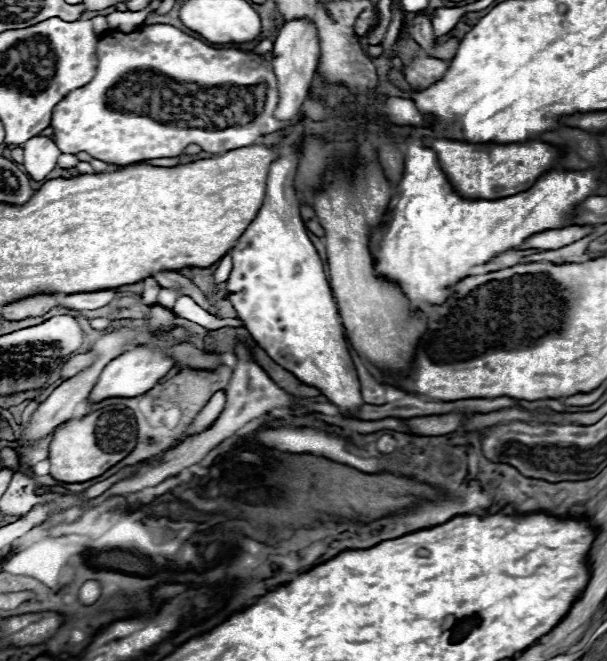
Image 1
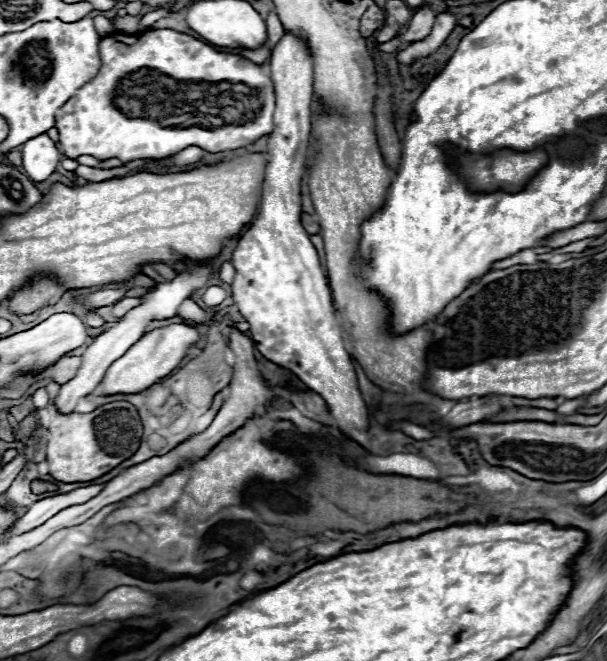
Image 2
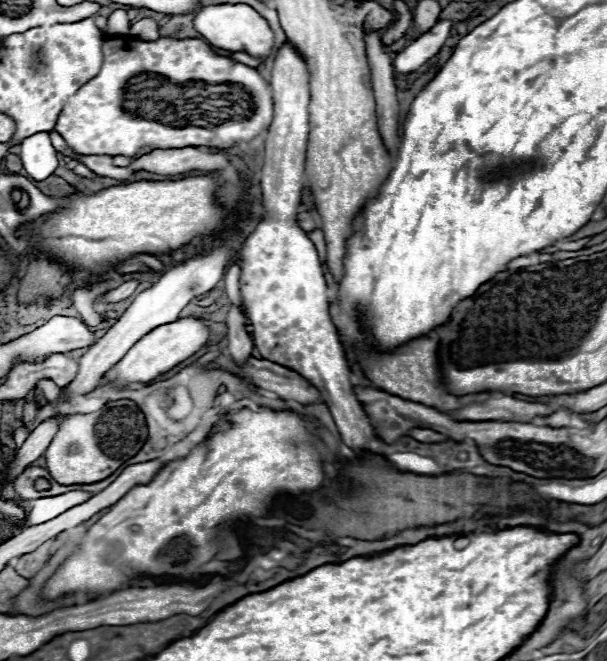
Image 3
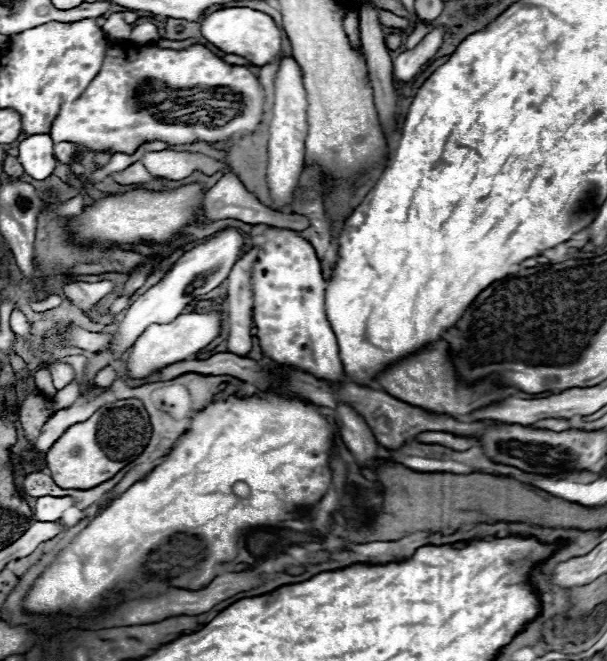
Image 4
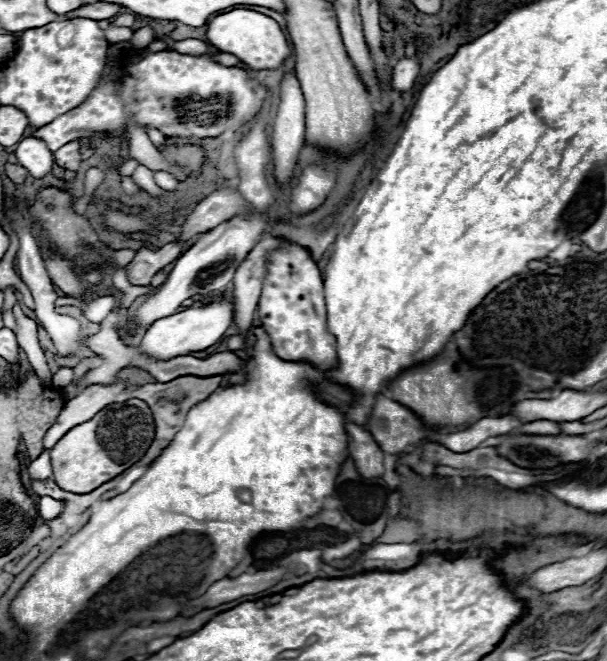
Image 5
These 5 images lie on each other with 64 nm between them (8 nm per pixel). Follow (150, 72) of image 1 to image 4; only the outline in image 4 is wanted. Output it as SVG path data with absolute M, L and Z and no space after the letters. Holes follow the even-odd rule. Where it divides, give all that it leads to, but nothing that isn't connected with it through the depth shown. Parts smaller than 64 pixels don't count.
M110 42L100 74L72 108L60 110L48 134L54 142L72 142L88 152L134 154L142 142L154 140L178 146L248 136L256 132L264 114L266 98L262 98L256 74L246 66L224 62L204 44L172 50L154 44Z

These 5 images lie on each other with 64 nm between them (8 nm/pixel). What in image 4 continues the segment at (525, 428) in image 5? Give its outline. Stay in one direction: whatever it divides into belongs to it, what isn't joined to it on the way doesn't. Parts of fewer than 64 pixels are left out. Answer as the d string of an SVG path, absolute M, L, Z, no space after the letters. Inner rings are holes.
M544 418L532 424L534 428L544 428L544 430L554 430L554 432L562 432L570 428L570 422L566 418Z

